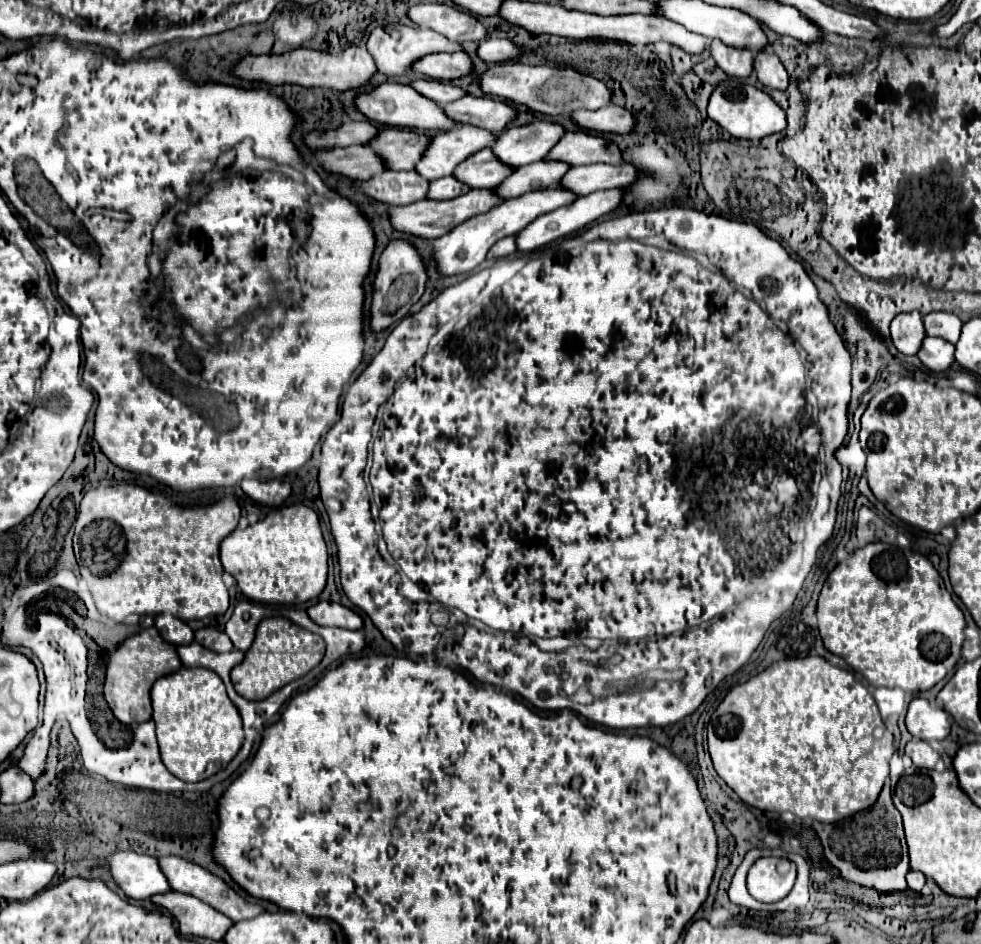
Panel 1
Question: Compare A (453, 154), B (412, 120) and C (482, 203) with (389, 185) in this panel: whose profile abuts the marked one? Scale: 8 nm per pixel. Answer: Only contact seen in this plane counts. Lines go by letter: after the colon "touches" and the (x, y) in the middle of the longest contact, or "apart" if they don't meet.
A: touches (421, 176)
B: apart
C: touches (406, 204)

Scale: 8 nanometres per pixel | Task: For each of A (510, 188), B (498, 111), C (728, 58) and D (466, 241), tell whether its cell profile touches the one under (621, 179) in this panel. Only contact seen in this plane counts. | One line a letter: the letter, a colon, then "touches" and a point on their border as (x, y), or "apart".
A: touches (562, 177)
B: apart
C: apart
D: touches (566, 190)

